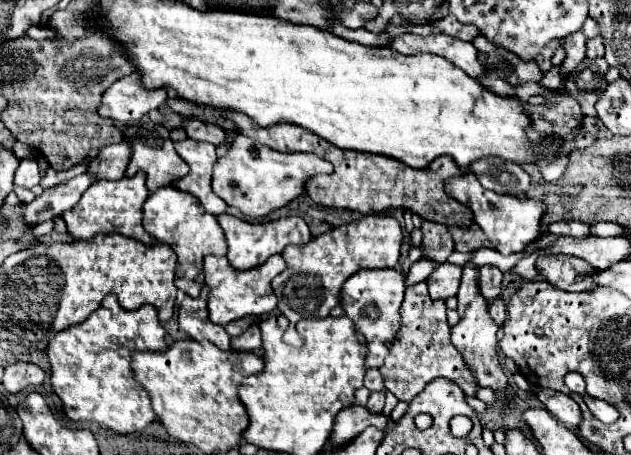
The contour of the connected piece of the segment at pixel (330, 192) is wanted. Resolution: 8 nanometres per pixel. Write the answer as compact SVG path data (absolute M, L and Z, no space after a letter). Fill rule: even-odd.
M221 113L227 119L233 119L243 135L255 137L259 141L265 141L277 151L301 151L301 153L313 153L317 157L323 157L333 163L335 173L331 175L315 175L307 181L307 195L321 207L331 209L349 209L359 213L381 213L389 209L409 209L411 213L417 213L425 221L443 223L447 227L463 227L469 229L473 219L471 211L447 197L445 193L445 181L451 177L461 177L463 171L459 165L455 165L453 157L437 157L427 169L411 169L409 165L403 165L401 161L395 161L385 155L375 153L359 153L359 151L347 151L337 149L329 141L315 137L313 133L307 133L305 129L299 129L295 125L275 125L275 137L267 137L267 129L261 129L259 125L251 123L245 115L239 113Z

